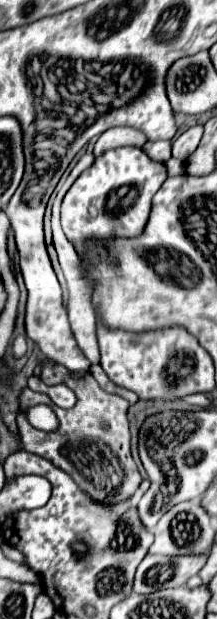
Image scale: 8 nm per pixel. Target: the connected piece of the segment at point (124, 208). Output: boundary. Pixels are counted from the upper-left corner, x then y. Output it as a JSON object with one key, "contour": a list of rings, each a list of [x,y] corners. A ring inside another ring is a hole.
{"contour":[[[119,147],[119,149],[107,151],[101,157],[97,157],[97,161],[87,171],[83,171],[79,179],[71,185],[61,205],[61,225],[63,225],[67,239],[73,243],[75,251],[79,255],[87,255],[87,241],[101,245],[107,239],[139,237],[151,213],[151,199],[159,191],[165,179],[167,179],[167,169],[163,167],[163,163],[149,159],[147,153],[139,147]]]}

